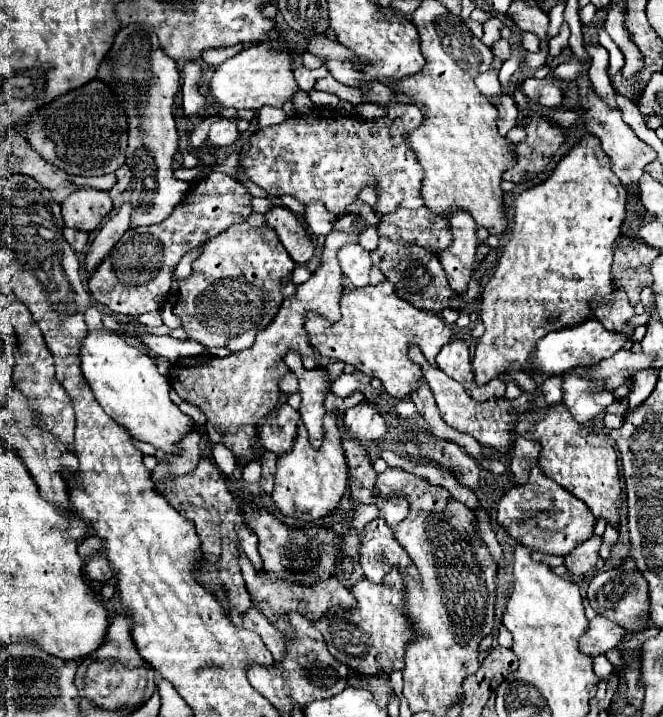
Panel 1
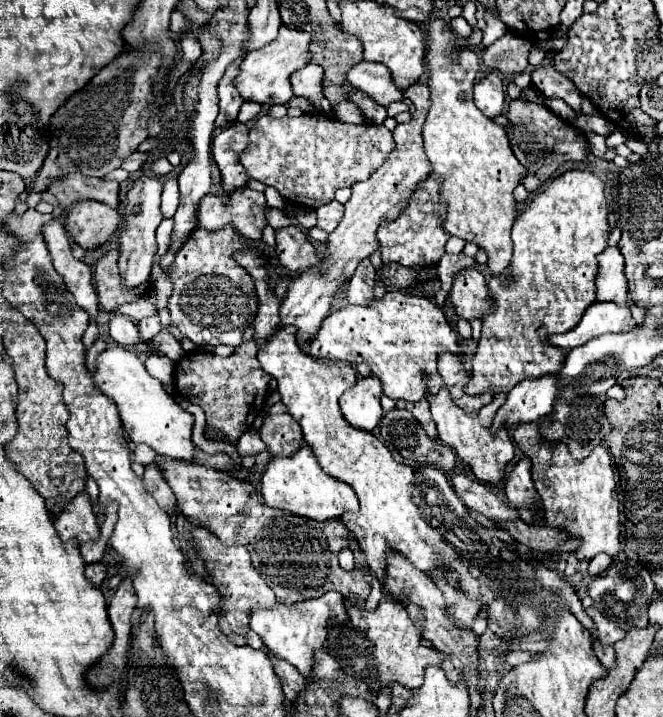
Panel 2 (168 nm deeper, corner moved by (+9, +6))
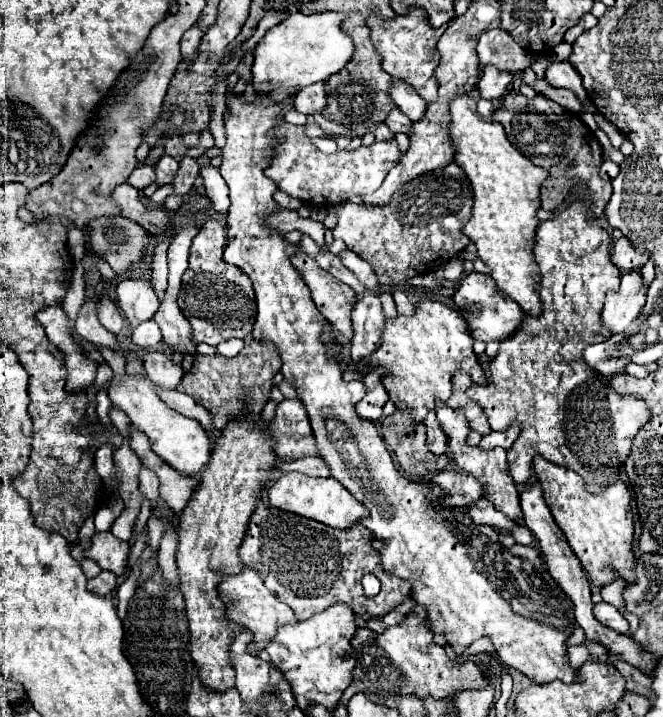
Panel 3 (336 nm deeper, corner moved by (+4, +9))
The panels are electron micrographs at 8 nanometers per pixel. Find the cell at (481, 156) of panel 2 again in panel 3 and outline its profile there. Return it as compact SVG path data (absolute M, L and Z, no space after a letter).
M458 94L450 100L450 140L454 146L454 162L466 172L472 192L474 192L474 206L472 216L464 226L464 234L476 244L478 256L482 262L490 268L490 276L494 278L498 290L502 290L506 296L516 300L520 308L526 312L540 314L540 298L538 298L538 282L540 282L540 270L532 256L532 238L534 230L538 226L536 210L540 206L540 184L548 178L548 172L544 168L534 166L528 158L524 158L506 138L506 132L500 122L488 122L480 118L476 112L476 100L466 94Z

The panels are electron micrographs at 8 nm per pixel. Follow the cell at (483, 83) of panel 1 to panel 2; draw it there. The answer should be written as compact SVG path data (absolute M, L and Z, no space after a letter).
M485 9L485 29L483 29L483 45L491 45L499 37L505 35L505 25L499 17L495 17L489 9Z

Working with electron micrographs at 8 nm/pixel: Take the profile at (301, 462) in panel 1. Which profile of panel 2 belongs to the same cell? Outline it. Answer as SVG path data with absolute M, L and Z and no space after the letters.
M303 443L303 447L293 457L273 457L269 465L263 471L261 479L261 493L263 501L273 509L285 509L299 517L313 519L313 521L329 521L339 519L347 511L357 511L359 501L355 497L355 491L341 483L339 479L329 477L317 463L311 449Z

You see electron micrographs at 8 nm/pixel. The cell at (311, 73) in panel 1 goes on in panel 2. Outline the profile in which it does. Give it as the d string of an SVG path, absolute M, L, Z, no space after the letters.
M309 63L307 67L295 71L291 75L291 85L293 85L293 95L307 99L311 105L319 105L323 97L323 67Z

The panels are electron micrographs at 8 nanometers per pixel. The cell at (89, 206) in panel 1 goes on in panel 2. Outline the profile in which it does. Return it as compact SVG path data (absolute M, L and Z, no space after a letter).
M79 201L71 207L65 219L67 235L85 251L95 251L111 243L111 237L121 225L121 215L97 201Z

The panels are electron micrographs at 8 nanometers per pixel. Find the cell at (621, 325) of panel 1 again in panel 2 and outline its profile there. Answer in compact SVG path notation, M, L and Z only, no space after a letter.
M607 247L597 255L599 275L597 275L597 301L611 301L617 305L627 303L627 279L625 261L619 247Z

